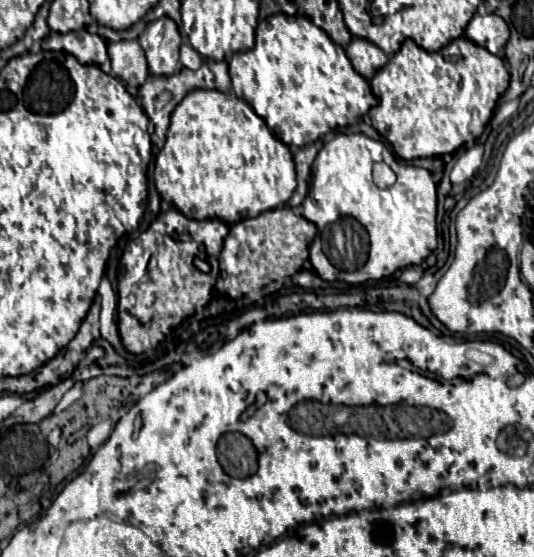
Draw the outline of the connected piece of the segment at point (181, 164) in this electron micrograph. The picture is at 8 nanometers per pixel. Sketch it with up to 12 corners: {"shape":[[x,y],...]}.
{"shape":[[194,90],[156,158],[160,196],[236,224],[288,202],[288,146],[250,104]]}

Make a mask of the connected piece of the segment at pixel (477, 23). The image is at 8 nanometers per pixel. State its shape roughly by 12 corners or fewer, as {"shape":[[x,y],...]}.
{"shape":[[476,14],[466,38],[492,54],[504,48],[508,24],[496,14]]}

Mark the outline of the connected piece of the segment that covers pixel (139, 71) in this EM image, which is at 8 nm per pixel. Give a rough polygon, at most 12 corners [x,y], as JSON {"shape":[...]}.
{"shape":[[136,40],[110,42],[112,74],[138,88],[150,74]]}

